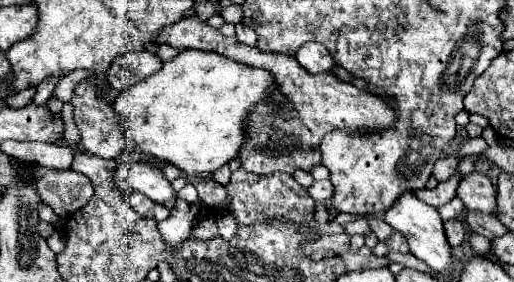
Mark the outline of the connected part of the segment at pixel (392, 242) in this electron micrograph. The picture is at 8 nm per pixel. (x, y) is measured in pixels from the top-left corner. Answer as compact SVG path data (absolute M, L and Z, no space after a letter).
M392 233L384 243L386 243L388 249L392 249L392 251L400 251L400 253L408 253L408 251L410 251L406 239L404 239L400 233Z

